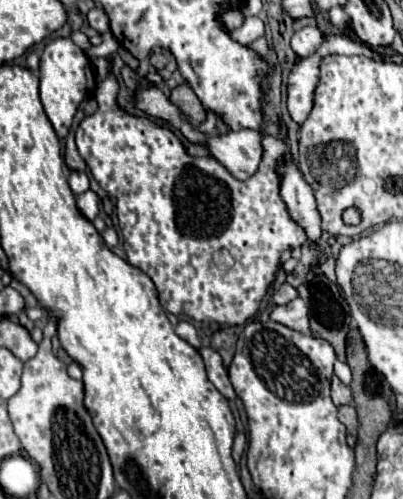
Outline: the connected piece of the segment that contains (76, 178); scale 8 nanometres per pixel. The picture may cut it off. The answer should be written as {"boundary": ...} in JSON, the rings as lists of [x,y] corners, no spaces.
{"boundary":[[[71,171],[69,187],[71,187],[71,191],[75,195],[81,195],[81,193],[89,191],[89,177],[87,177],[87,173],[83,173],[83,171]]]}

